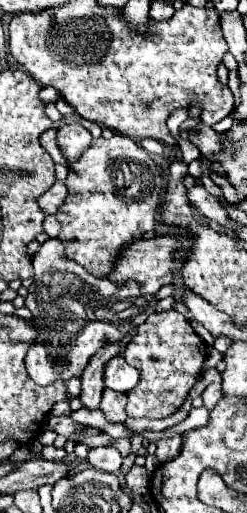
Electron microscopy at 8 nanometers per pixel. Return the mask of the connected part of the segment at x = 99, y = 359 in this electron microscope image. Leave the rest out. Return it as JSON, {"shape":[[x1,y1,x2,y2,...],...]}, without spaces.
{"shape":[[120,341,108,343,92,357,88,367,84,369,84,373,82,373,82,393,80,393,84,407,94,409,94,407,100,405,100,397,102,397,102,391,104,391,104,365,112,357,120,355,120,351,122,351]]}

